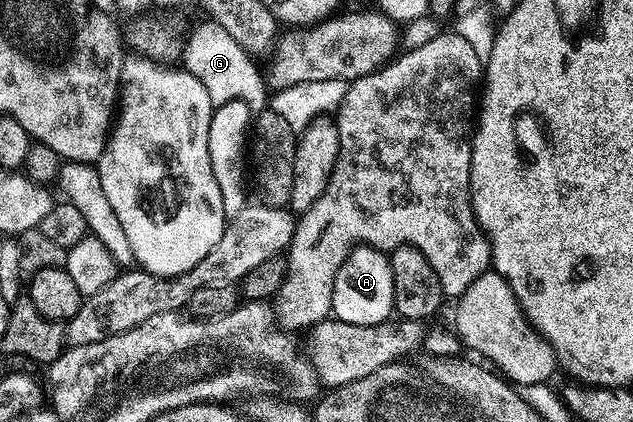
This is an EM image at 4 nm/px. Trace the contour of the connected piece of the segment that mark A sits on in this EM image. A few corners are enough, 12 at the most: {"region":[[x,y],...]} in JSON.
{"region":[[356,246],[333,280],[334,321],[392,317],[390,257]]}

